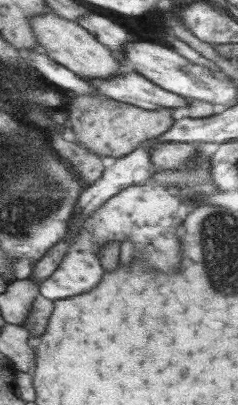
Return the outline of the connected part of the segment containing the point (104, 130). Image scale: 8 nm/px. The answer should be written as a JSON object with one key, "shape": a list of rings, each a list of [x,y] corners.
{"shape":[[[78,96],[71,99],[68,106],[70,119],[68,126],[74,131],[77,143],[87,147],[100,157],[112,156],[115,158],[131,154],[141,145],[163,136],[175,125],[175,119],[171,116],[171,108],[147,108],[133,107],[132,104],[121,102],[111,97]]]}

